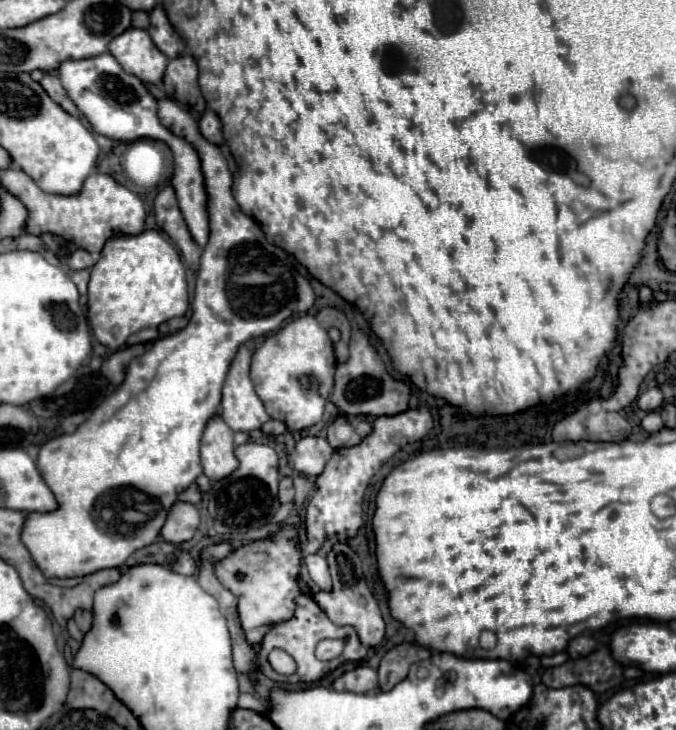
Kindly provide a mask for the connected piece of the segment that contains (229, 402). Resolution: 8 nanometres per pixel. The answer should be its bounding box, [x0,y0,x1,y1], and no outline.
[221,346,269,432]

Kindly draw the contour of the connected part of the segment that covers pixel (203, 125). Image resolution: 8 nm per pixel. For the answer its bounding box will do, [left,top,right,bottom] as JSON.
[199,110,223,144]

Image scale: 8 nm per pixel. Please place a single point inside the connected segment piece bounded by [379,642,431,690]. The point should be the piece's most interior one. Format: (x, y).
(394, 666)

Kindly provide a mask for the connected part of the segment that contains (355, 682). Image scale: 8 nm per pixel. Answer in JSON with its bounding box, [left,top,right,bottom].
[333,666,377,694]

